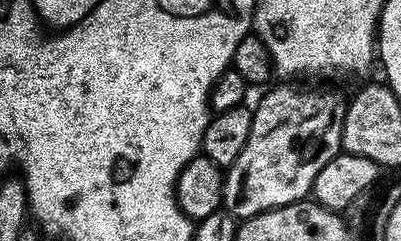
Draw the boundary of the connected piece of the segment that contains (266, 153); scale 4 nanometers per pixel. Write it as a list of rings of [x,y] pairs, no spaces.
[[[291,82],[278,83],[279,86],[273,88],[270,87],[265,93],[267,93],[259,102],[258,106],[254,107],[252,114],[253,125],[250,128],[249,138],[245,142],[245,147],[241,150],[237,160],[233,162],[231,166],[226,169],[223,181],[223,205],[222,207],[228,213],[233,215],[237,220],[246,220],[252,218],[253,215],[263,214],[267,210],[272,210],[274,207],[287,206],[290,203],[302,201],[310,195],[313,180],[317,178],[318,172],[324,168],[325,164],[329,164],[329,160],[333,156],[337,156],[341,152],[343,144],[343,122],[344,114],[347,111],[348,97],[344,94],[334,94],[331,90],[309,90],[307,88],[301,88],[299,84]]]

